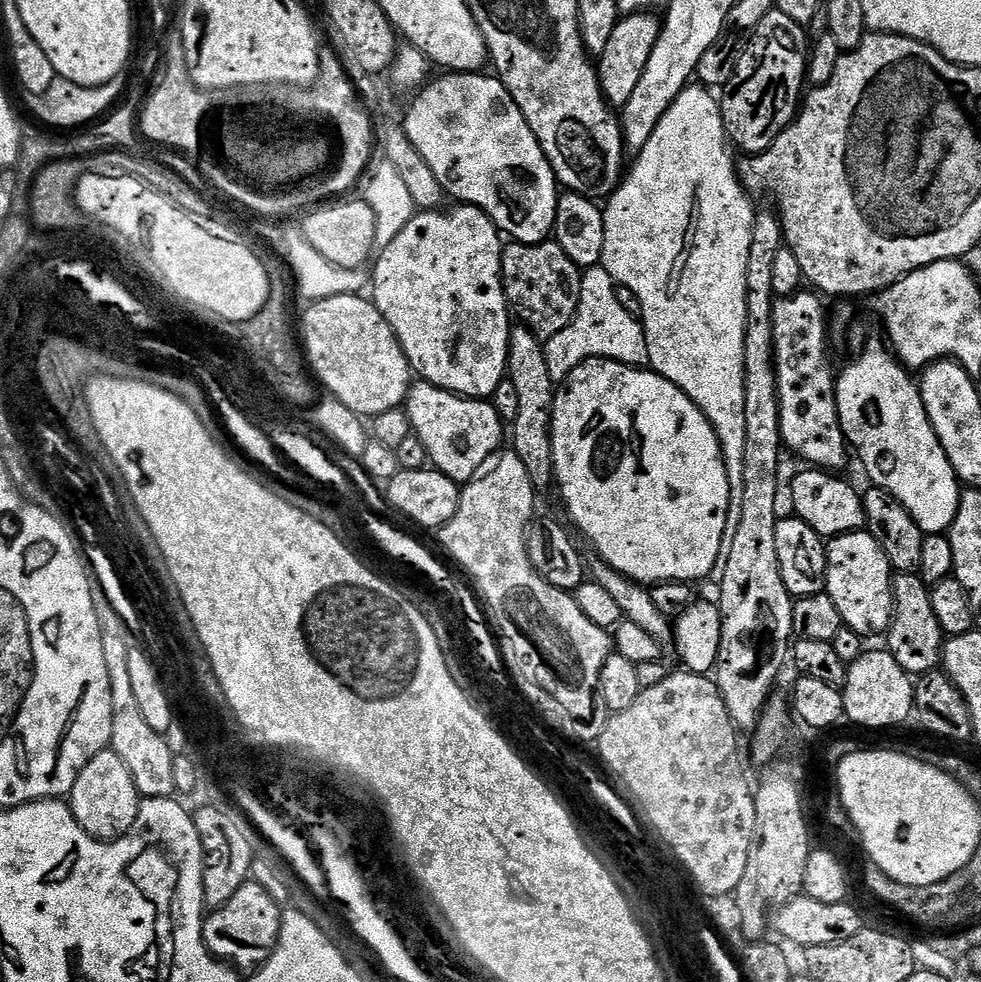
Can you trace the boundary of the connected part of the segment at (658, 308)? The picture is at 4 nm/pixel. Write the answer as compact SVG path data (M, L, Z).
M704 86L684 88L662 116L662 122L658 122L654 134L650 134L646 146L639 149L636 165L633 168L631 165L620 187L603 205L606 242L600 259L600 264L616 279L617 285L621 289L629 288L640 303L638 316L646 334L651 371L681 388L706 414L720 438L732 483L725 545L734 542L738 522L742 522L747 440L748 263L756 217L731 151L719 99Z

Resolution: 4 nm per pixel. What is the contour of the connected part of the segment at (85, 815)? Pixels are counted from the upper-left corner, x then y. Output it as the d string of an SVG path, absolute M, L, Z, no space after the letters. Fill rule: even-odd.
M111 750L99 752L82 770L78 782L74 782L70 793L70 807L76 815L76 820L96 840L119 840L120 837L128 835L136 827L136 819L140 816L142 797L140 790L134 780L134 774L130 772L130 766L118 754Z

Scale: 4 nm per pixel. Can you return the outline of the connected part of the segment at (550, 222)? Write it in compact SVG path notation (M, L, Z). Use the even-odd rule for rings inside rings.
M454 72L441 75L444 76L441 80L434 81L435 79L433 79L431 82L425 83L415 93L415 96L417 95L416 101L413 102L409 110L407 108L403 113L404 133L408 135L408 140L416 148L421 160L426 162L426 166L430 166L430 170L434 170L434 178L438 178L438 182L442 182L445 193L451 199L453 196L453 201L461 204L472 204L476 208L482 209L495 222L501 233L517 244L543 244L553 235L556 226L556 207L561 198L561 193L556 192L556 188L558 189L556 175L534 134L534 130L530 130L522 110L514 102L510 90L506 90L506 86L495 75L484 75L480 72Z

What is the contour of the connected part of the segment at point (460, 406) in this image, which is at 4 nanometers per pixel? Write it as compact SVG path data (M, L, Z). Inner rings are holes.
M416 382L408 393L406 411L412 422L415 439L417 441L420 439L421 446L428 451L435 471L445 472L448 477L457 482L473 479L501 451L500 443L503 440L505 443L506 440L505 421L501 420L495 403L484 398L465 398L457 396L454 392L447 392L445 388L438 388L435 384Z

